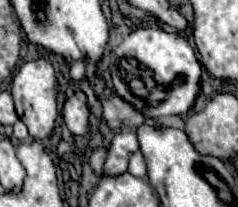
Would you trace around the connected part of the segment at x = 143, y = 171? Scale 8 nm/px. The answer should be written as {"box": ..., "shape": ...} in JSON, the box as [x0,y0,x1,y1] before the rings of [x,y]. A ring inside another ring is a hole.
{"box":[129,152,147,178],"shape":[[[135,152],[131,156],[131,162],[129,162],[129,172],[133,176],[139,176],[139,178],[147,178],[147,164],[145,164],[145,158],[141,152]]]}

